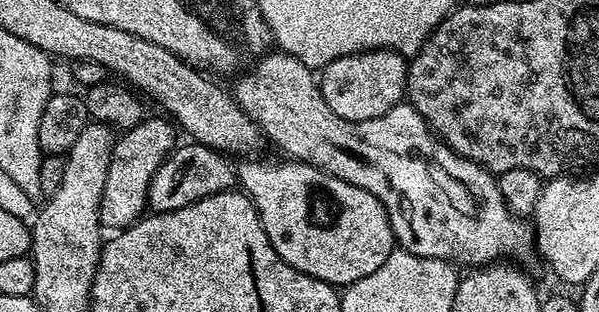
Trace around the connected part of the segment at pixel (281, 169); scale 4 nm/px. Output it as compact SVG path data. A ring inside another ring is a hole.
M253 161L242 162L245 164L239 167L240 190L244 191L245 194L252 199L255 209L259 213L259 221L263 225L263 229L275 249L275 253L279 253L279 257L283 257L283 261L287 261L287 265L299 269L299 273L307 273L319 281L330 283L331 286L338 289L344 289L348 287L350 283L367 277L367 273L375 273L375 269L379 269L379 265L383 265L383 261L387 261L389 254L395 250L395 240L393 230L391 229L391 221L387 217L387 209L383 209L383 205L380 201L375 197L371 197L371 193L367 193L367 189L359 189L359 185L351 185L339 177L328 175L326 171L320 171L318 167L312 167L310 163L299 163L296 161L284 161L285 163L249 162Z

